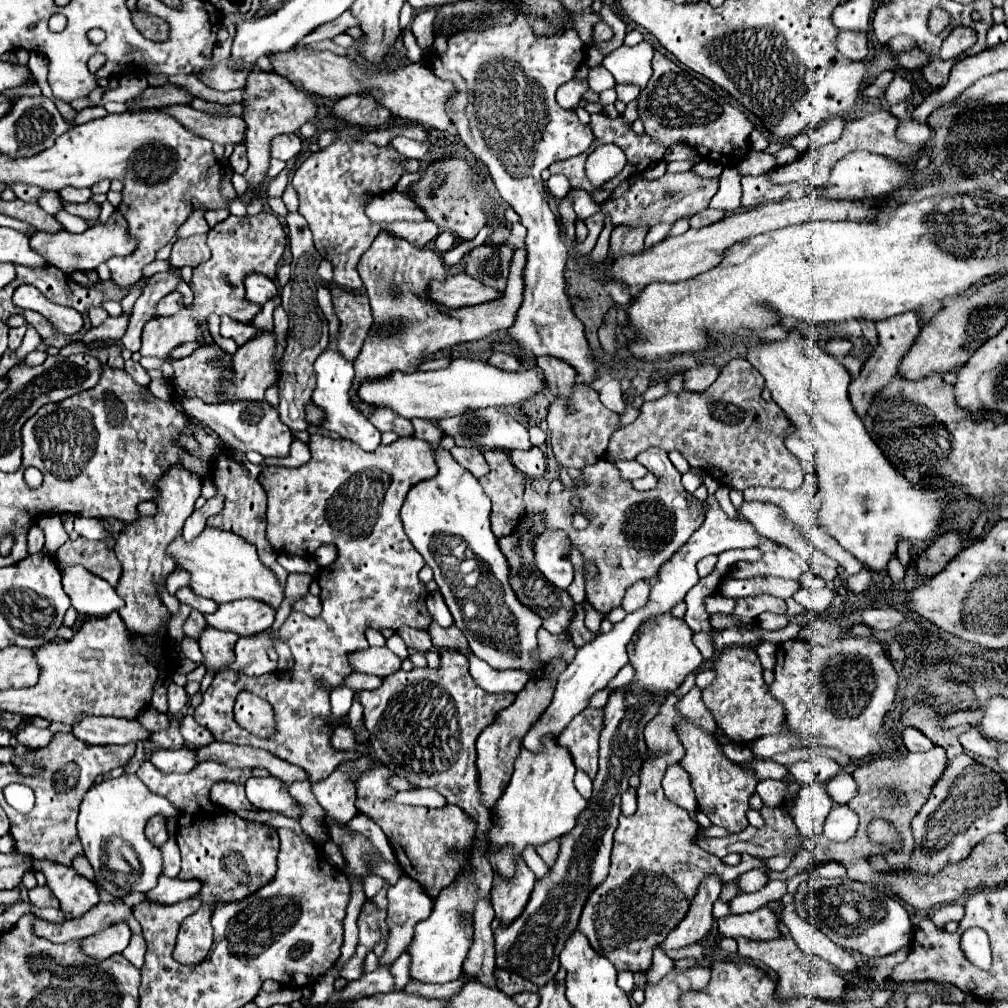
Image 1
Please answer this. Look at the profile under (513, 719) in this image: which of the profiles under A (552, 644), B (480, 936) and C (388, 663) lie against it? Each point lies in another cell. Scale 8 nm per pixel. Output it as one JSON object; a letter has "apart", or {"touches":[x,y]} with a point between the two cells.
{"A":{"touches":[559,659]},"B":{"touches":[474,756]},"C":"apart"}

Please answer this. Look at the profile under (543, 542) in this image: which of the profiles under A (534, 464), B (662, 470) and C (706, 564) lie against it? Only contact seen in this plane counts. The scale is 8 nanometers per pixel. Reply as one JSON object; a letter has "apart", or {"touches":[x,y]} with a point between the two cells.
{"A":"apart","B":{"touches":[562,530]},"C":"apart"}

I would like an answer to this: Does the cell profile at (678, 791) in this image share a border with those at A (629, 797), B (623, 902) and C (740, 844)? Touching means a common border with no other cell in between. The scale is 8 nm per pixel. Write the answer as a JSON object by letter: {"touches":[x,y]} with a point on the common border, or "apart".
{"A":"apart","B":{"touches":[664,791]},"C":"apart"}

